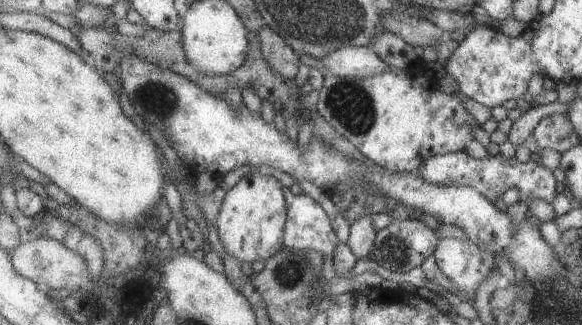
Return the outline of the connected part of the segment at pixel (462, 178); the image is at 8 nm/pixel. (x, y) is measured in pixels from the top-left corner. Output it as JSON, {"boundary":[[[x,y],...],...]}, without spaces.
{"boundary":[[[465,151],[446,153],[446,155],[432,155],[430,159],[426,159],[418,167],[415,175],[422,177],[426,183],[474,187],[490,203],[494,199],[500,198],[511,187],[518,189],[519,201],[523,201],[525,204],[530,203],[532,199],[542,199],[542,201],[550,204],[556,194],[556,183],[552,171],[542,167],[538,162],[519,163],[515,157],[506,159],[500,154],[494,157],[487,156],[485,159],[472,159]]]}

